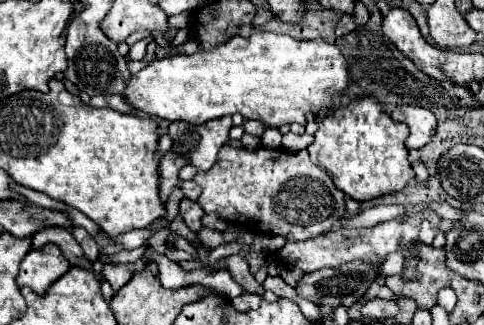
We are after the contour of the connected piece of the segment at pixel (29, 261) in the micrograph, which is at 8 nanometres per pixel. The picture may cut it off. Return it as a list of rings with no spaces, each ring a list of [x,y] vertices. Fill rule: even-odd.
[[[47,243],[41,249],[31,249],[25,255],[17,275],[17,285],[27,285],[35,293],[43,295],[53,281],[57,281],[63,273],[69,271],[69,267],[71,265],[63,257],[61,249],[53,243]]]

